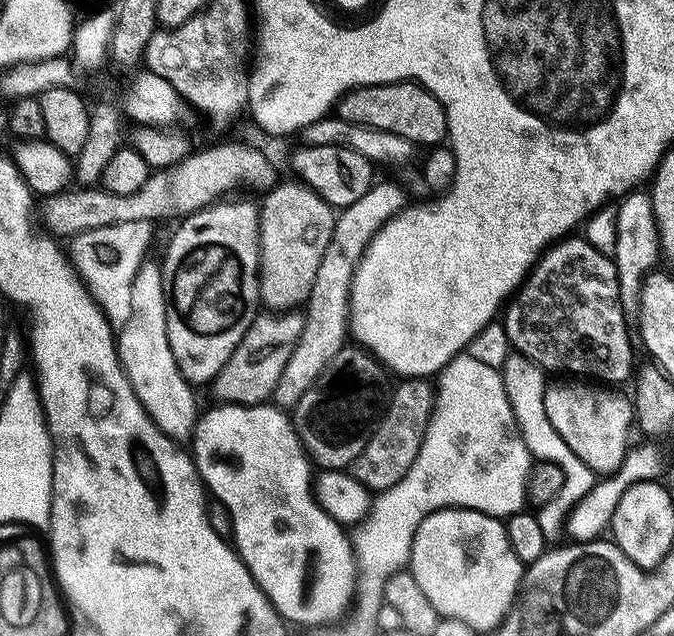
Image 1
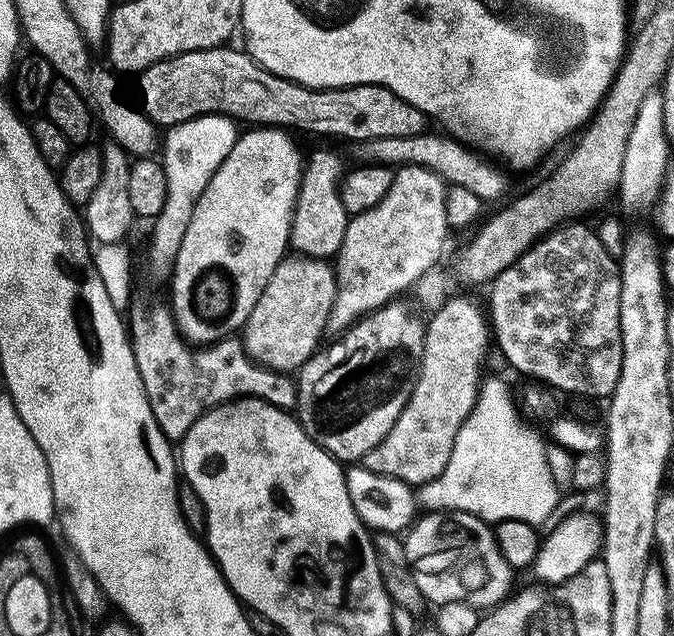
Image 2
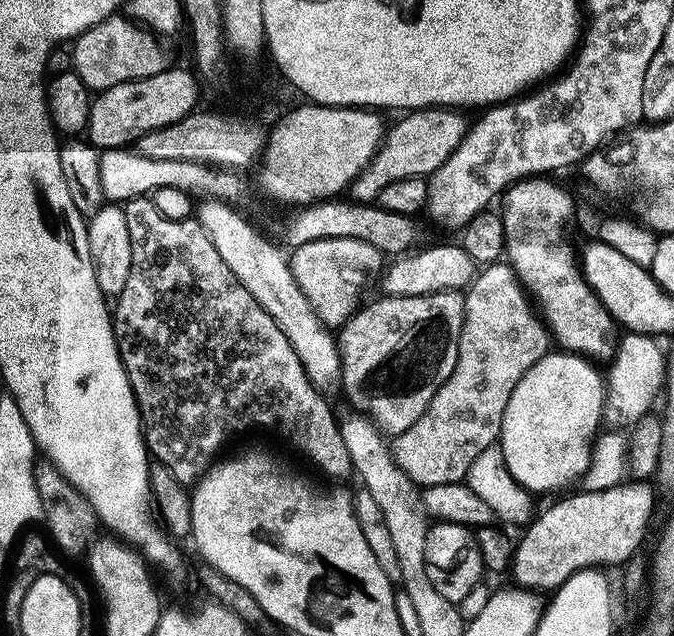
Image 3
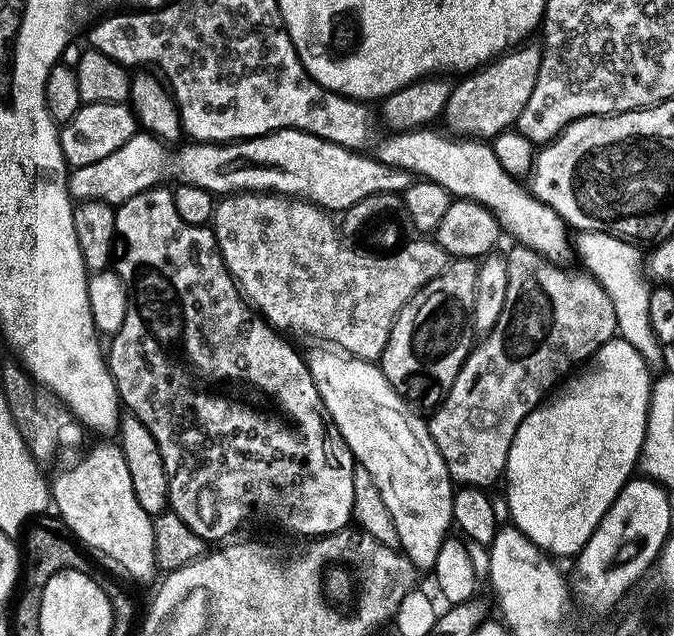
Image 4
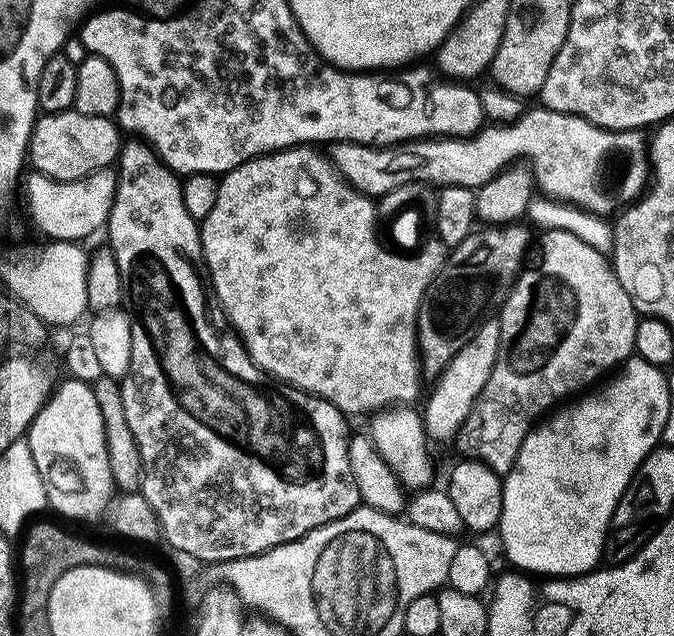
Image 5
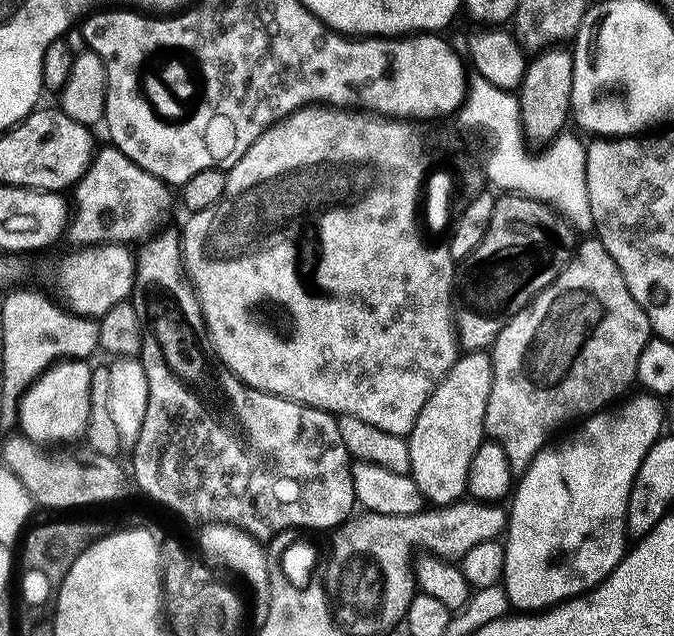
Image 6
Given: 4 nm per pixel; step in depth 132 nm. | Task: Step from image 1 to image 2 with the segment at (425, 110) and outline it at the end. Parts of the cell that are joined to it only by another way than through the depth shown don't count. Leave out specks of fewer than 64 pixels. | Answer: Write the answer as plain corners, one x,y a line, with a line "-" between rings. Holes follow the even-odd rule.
232,46
187,52
173,60
163,60
144,71
139,80
140,100
144,103
142,111
160,130
169,130
200,116
219,113
236,122
245,120
248,126
283,128
296,134
309,132
312,136
329,136
332,140
357,140
358,145
364,146
374,140
414,138
427,133
430,128
430,118
426,113
418,110
418,106
410,106
410,102
398,98
398,94
388,88
373,84
353,88
307,88
270,74
247,51
235,52

